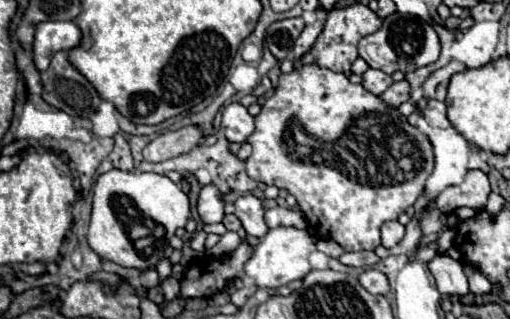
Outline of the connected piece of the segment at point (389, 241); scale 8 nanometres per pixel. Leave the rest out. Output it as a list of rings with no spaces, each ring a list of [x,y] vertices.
[[[387,221],[381,227],[381,243],[387,249],[395,247],[403,239],[403,235],[405,235],[405,227],[399,221]]]

